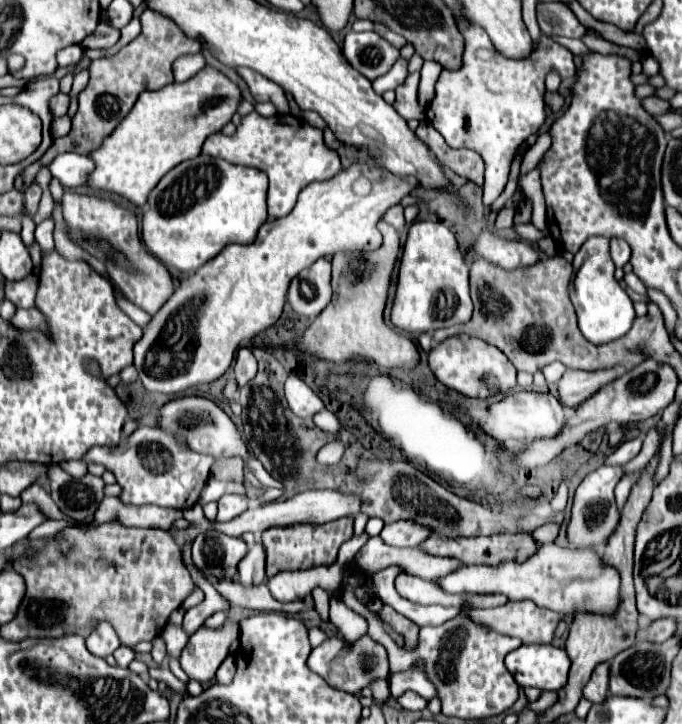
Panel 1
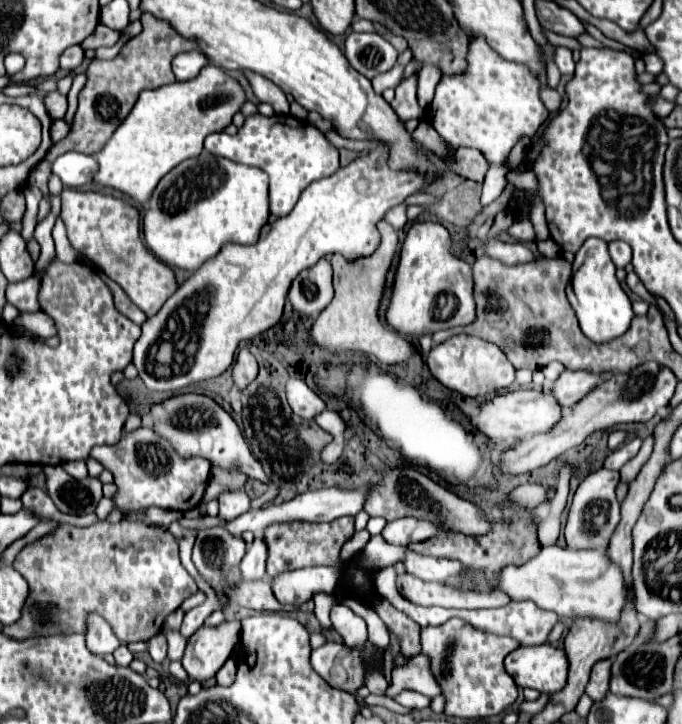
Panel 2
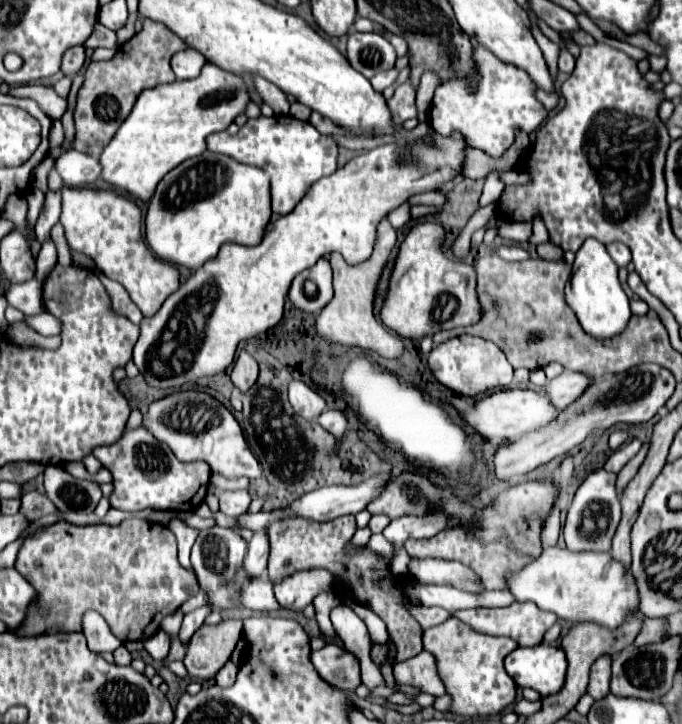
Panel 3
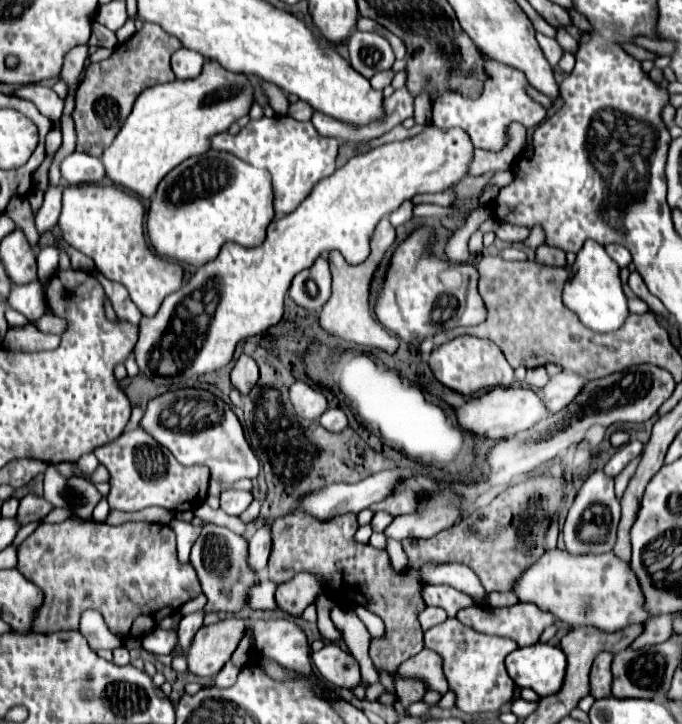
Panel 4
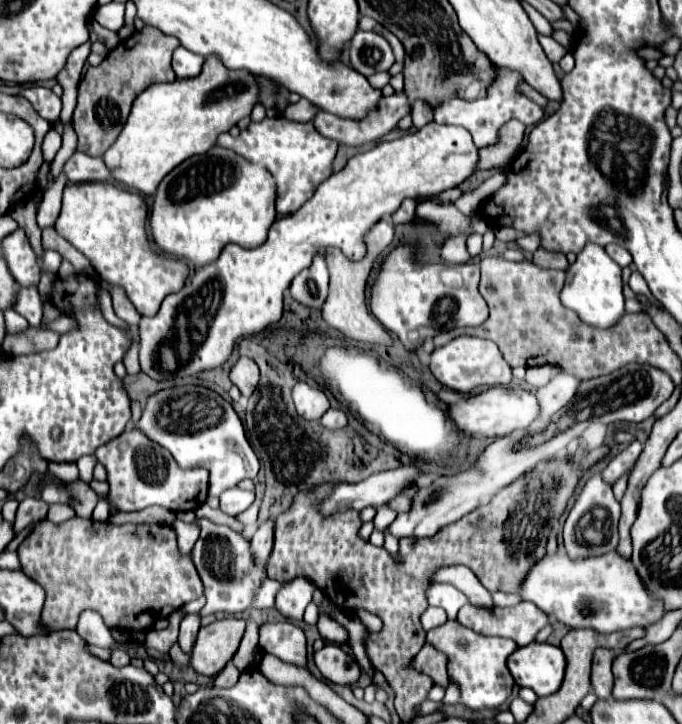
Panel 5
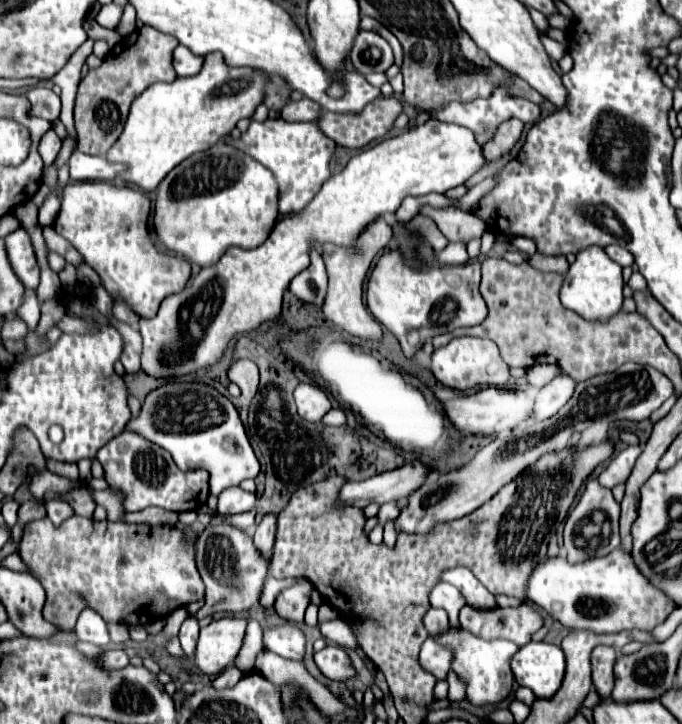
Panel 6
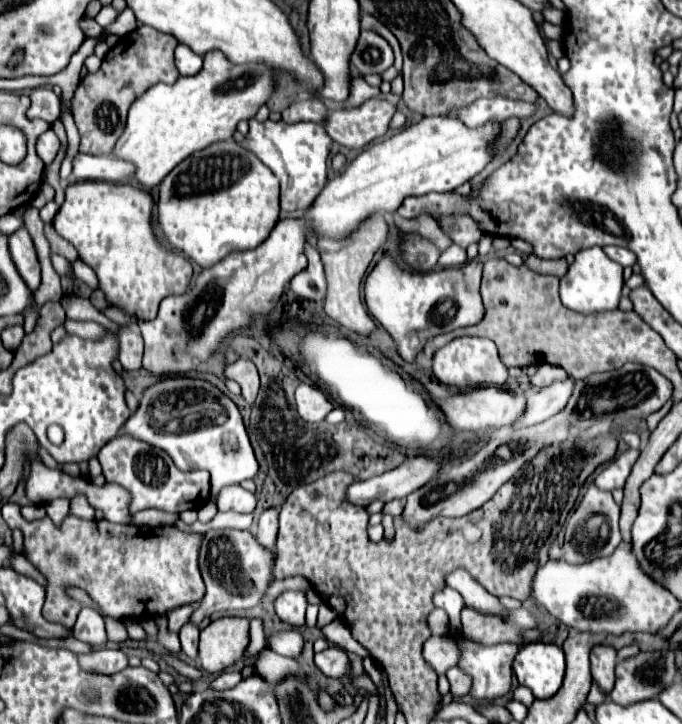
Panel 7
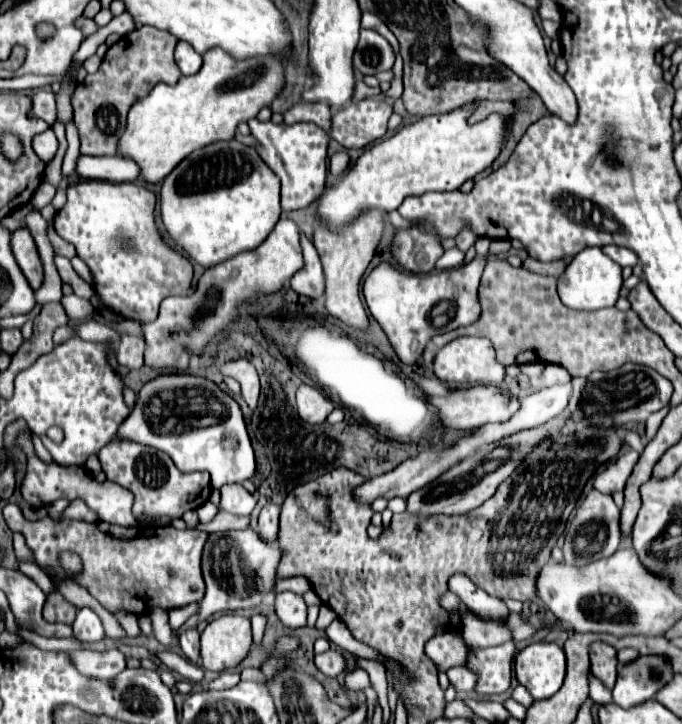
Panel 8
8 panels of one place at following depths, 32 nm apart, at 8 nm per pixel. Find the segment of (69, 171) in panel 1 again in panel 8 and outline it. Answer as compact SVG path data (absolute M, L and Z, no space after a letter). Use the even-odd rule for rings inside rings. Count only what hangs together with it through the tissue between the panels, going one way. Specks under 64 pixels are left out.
M80 156L74 176L78 180L106 180L106 182L134 182L138 166L122 156Z

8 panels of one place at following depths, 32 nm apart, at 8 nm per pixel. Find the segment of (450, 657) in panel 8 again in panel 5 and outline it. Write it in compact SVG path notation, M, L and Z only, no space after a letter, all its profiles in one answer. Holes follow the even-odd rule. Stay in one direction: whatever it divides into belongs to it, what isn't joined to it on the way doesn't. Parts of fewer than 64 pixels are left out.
M424 644L424 648L416 656L416 660L412 660L410 668L424 672L428 678L432 678L434 686L448 688L448 684L450 684L448 674L446 674L446 656L430 644Z

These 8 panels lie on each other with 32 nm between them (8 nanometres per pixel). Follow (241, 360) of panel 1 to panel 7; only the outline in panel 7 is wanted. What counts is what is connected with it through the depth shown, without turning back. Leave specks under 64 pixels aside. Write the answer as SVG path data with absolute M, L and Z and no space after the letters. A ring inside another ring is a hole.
M232 362L232 364L226 366L224 374L226 374L226 378L240 384L242 396L246 398L248 404L252 404L256 394L258 394L258 388L260 388L258 370L256 370L254 362Z

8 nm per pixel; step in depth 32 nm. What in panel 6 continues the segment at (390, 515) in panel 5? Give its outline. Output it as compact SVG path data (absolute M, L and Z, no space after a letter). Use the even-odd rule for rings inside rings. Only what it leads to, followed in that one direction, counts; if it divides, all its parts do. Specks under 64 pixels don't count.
M390 502L390 504L384 504L384 506L380 506L380 510L378 510L378 524L384 526L386 522L396 520L398 514L400 514L400 510L398 510L392 502Z

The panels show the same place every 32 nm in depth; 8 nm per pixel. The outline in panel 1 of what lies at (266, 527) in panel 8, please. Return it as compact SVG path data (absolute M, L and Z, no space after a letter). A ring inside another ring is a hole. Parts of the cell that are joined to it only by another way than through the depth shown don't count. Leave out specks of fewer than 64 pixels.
M254 544L238 564L238 582L242 586L258 586L264 578L264 548Z

